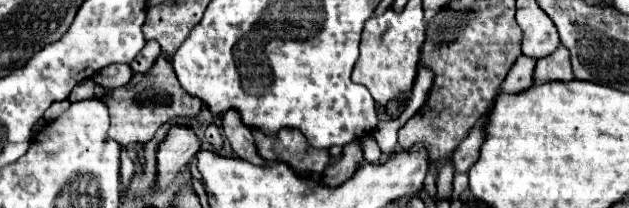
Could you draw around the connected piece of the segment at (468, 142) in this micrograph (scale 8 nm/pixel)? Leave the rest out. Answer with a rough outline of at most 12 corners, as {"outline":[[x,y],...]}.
{"outline":[[480,122],[452,154],[454,174],[468,172],[480,150]]}

